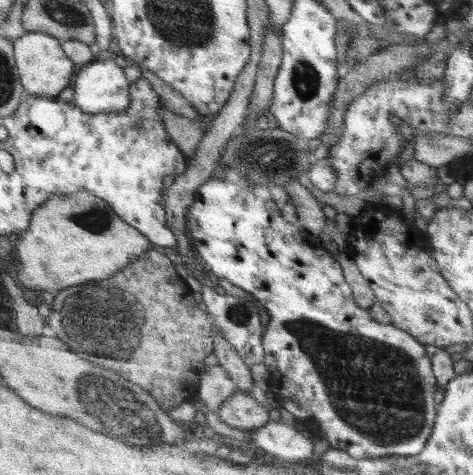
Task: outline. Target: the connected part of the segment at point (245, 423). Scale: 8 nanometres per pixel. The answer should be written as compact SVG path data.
M238 391L222 402L217 414L220 421L240 430L255 430L270 421L268 408L260 406L251 394Z

